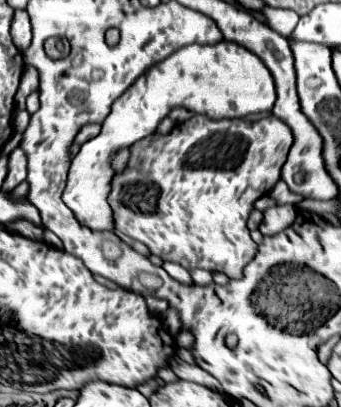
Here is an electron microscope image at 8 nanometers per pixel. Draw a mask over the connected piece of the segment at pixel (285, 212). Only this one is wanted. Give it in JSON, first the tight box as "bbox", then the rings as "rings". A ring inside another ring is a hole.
{"bbox":[259,204,297,236],"rings":[[[281,204],[281,206],[273,206],[273,208],[267,208],[263,212],[263,222],[259,226],[259,232],[263,236],[271,236],[271,234],[277,234],[281,230],[285,230],[287,226],[293,224],[297,212],[295,212],[295,206],[293,204]]]}

